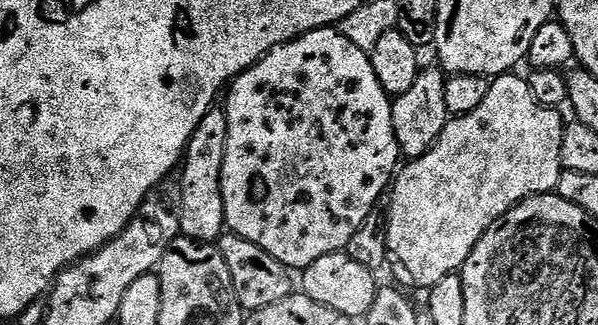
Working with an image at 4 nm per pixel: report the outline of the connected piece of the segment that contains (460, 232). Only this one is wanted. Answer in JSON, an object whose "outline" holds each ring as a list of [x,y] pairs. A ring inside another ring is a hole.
{"outline":[[[511,71],[502,74],[501,77],[493,78],[490,82],[488,96],[484,98],[484,103],[480,103],[480,107],[476,107],[476,111],[468,111],[459,117],[451,116],[444,127],[444,131],[440,131],[440,139],[436,139],[434,146],[424,155],[407,160],[392,182],[392,188],[388,193],[390,209],[388,208],[386,238],[390,244],[393,260],[395,262],[398,260],[406,268],[407,275],[416,284],[423,285],[423,290],[429,291],[433,285],[440,283],[440,279],[444,279],[449,273],[458,273],[462,264],[468,259],[468,255],[472,255],[476,243],[480,243],[484,231],[488,231],[488,227],[492,227],[492,223],[496,223],[505,213],[512,211],[512,207],[516,207],[529,197],[535,197],[541,193],[552,193],[557,190],[560,175],[564,172],[560,159],[560,143],[564,139],[564,131],[566,130],[566,125],[561,117],[563,114],[559,110],[549,109],[540,103],[536,103],[536,99],[532,96],[529,80],[525,76],[517,77],[518,75],[517,72]]]}

